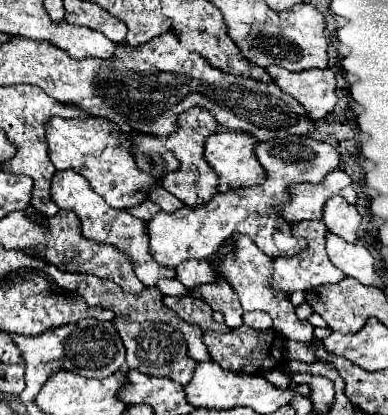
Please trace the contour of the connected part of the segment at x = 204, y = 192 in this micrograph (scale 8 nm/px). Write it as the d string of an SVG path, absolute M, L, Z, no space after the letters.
M190 108L186 114L182 114L180 118L180 130L174 132L174 136L170 136L166 140L166 148L178 158L180 162L180 168L174 172L174 174L166 174L162 178L162 186L174 194L178 200L182 200L186 206L190 208L198 208L202 206L200 202L210 202L212 196L218 192L216 186L218 186L218 174L214 170L210 170L210 164L206 162L204 158L204 144L206 144L206 138L210 134L218 132L218 124L214 122L214 118L210 118L210 114L206 114L206 110L202 108Z

